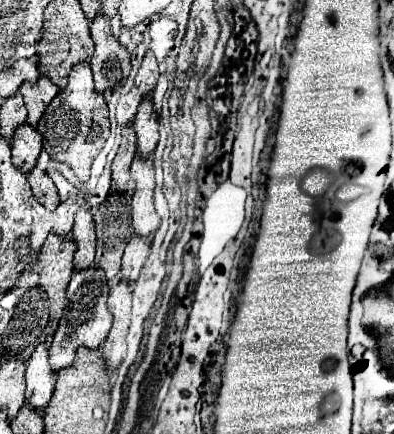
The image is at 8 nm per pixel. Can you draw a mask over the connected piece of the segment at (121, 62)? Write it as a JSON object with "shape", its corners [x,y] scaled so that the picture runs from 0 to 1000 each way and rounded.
{"shape":[[[241,39],[231,48],[231,90],[241,122],[231,131],[231,159],[246,214],[282,214],[307,200],[332,164],[332,131],[317,108],[287,85],[277,39]]]}

